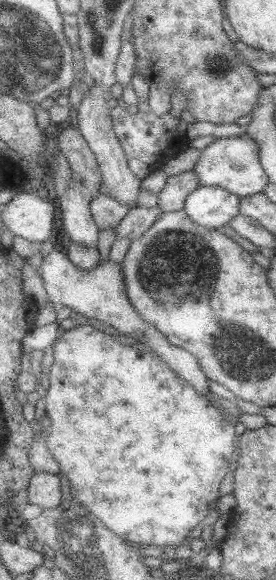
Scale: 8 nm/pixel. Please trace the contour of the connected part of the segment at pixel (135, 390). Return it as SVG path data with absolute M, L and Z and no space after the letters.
M92 325L74 327L65 333L53 344L53 365L49 372L49 389L44 393L47 402L47 445L53 457L60 465L61 474L69 481L71 496L76 501L94 513L104 524L119 534L124 540L140 546L179 546L184 538L190 536L194 528L200 526L208 518L220 496L222 480L230 472L230 462L237 459L238 439L234 433L235 422L227 417L221 408L205 394L200 394L185 378L176 374L162 358L152 354L150 350L140 346L122 344L115 336L109 336L95 329Z

